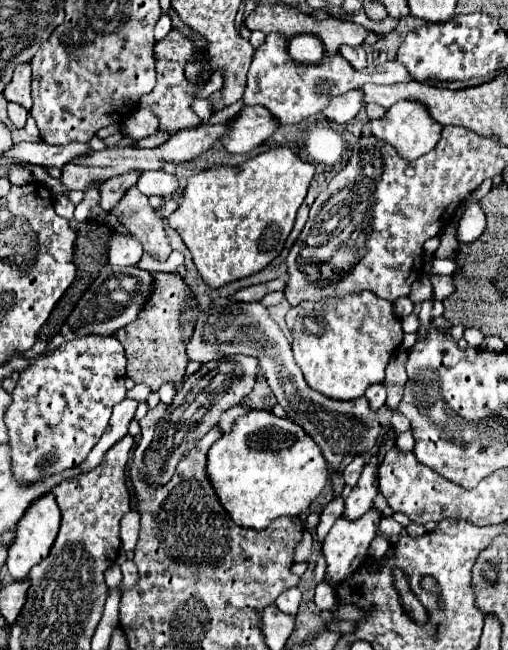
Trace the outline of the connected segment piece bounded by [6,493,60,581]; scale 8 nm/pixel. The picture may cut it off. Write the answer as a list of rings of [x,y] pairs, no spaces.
[[[50,493],[50,495],[34,501],[32,507],[24,513],[24,517],[16,525],[16,539],[8,549],[8,563],[6,563],[8,573],[16,581],[24,581],[28,577],[30,569],[34,565],[38,565],[42,559],[48,557],[48,553],[52,549],[52,543],[56,541],[58,529],[60,529],[60,509],[58,509],[58,503],[56,503],[54,495]]]

